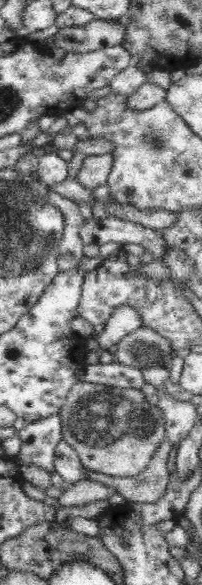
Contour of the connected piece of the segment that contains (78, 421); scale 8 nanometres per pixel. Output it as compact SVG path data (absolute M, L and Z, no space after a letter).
M76 383L58 412L62 438L79 456L84 468L107 476L137 476L149 467L165 438L165 413L149 404L142 390Z

